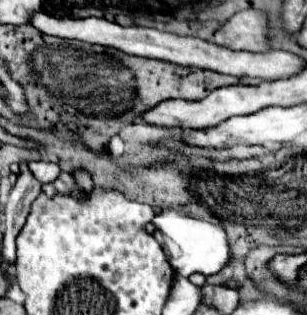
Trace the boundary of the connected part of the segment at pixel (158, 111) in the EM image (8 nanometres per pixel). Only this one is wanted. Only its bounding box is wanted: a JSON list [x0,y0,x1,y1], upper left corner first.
[144,82,270,128]

